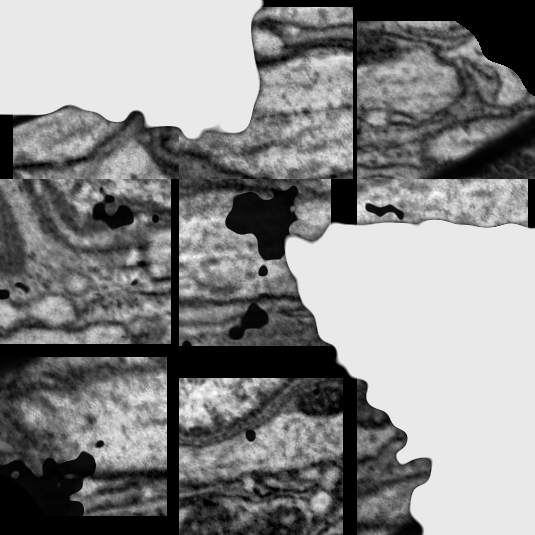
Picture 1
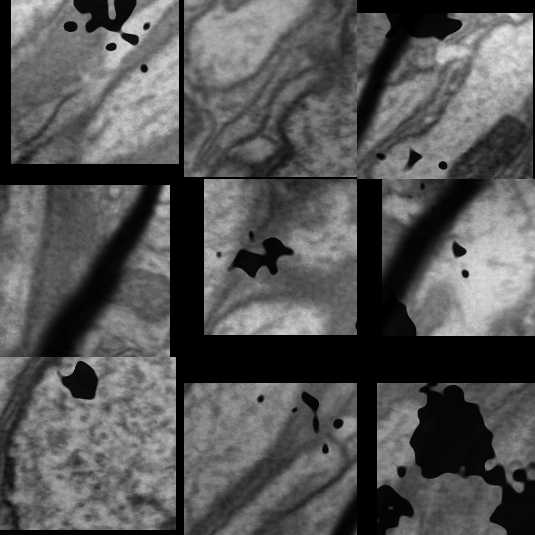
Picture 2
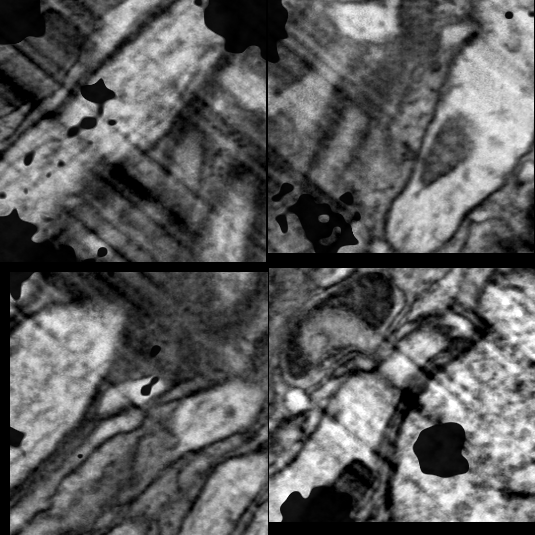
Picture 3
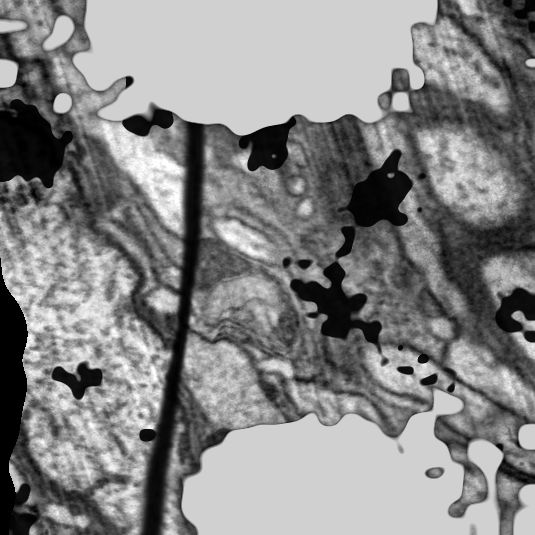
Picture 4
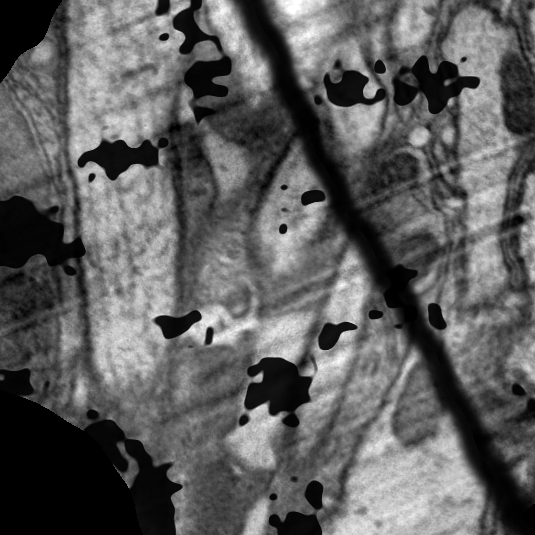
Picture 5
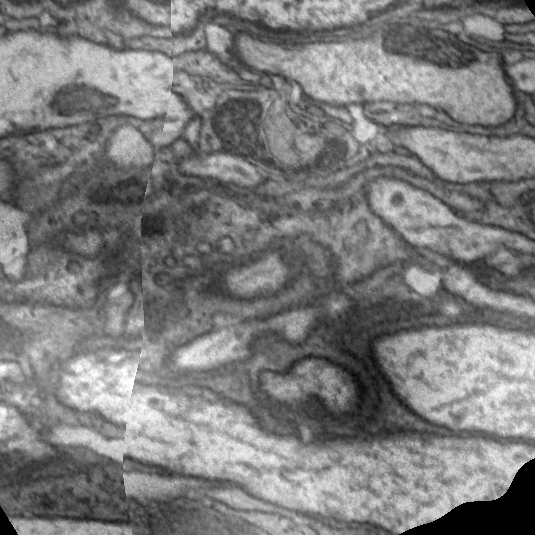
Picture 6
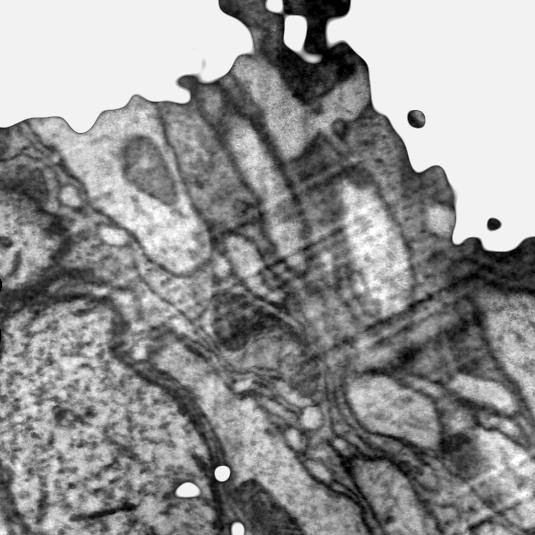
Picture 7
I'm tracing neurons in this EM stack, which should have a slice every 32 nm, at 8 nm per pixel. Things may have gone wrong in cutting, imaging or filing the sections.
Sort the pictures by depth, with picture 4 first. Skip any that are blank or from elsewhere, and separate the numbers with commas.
4, 2, 6, 3, 7, 5, 1

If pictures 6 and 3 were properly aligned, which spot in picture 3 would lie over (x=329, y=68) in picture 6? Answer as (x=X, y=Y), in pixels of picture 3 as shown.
(x=368, y=403)

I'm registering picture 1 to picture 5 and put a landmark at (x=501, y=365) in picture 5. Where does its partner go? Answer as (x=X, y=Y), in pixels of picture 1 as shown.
(x=86, y=233)

